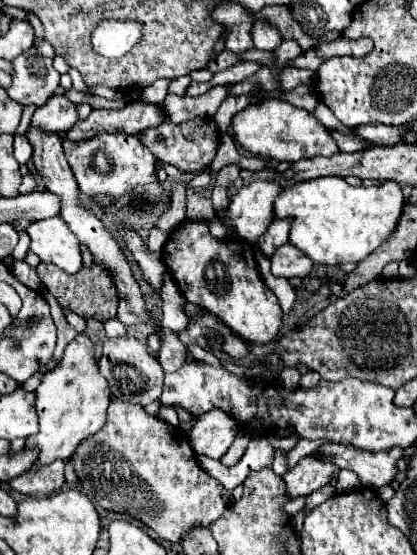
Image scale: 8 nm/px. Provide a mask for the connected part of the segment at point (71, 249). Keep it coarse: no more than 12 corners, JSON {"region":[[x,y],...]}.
{"region":[[57,215],[31,223],[31,251],[67,273],[81,245]]}

